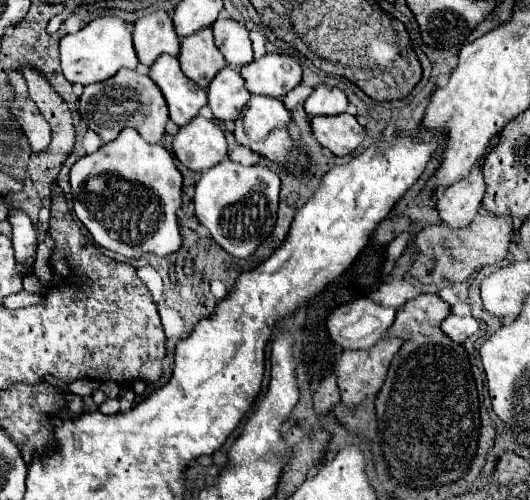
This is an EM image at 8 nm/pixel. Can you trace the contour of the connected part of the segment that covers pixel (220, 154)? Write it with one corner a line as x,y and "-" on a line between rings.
200,116
182,126
180,132
174,136
176,158
186,168
196,172
210,170
228,156
226,152
226,138
220,126

